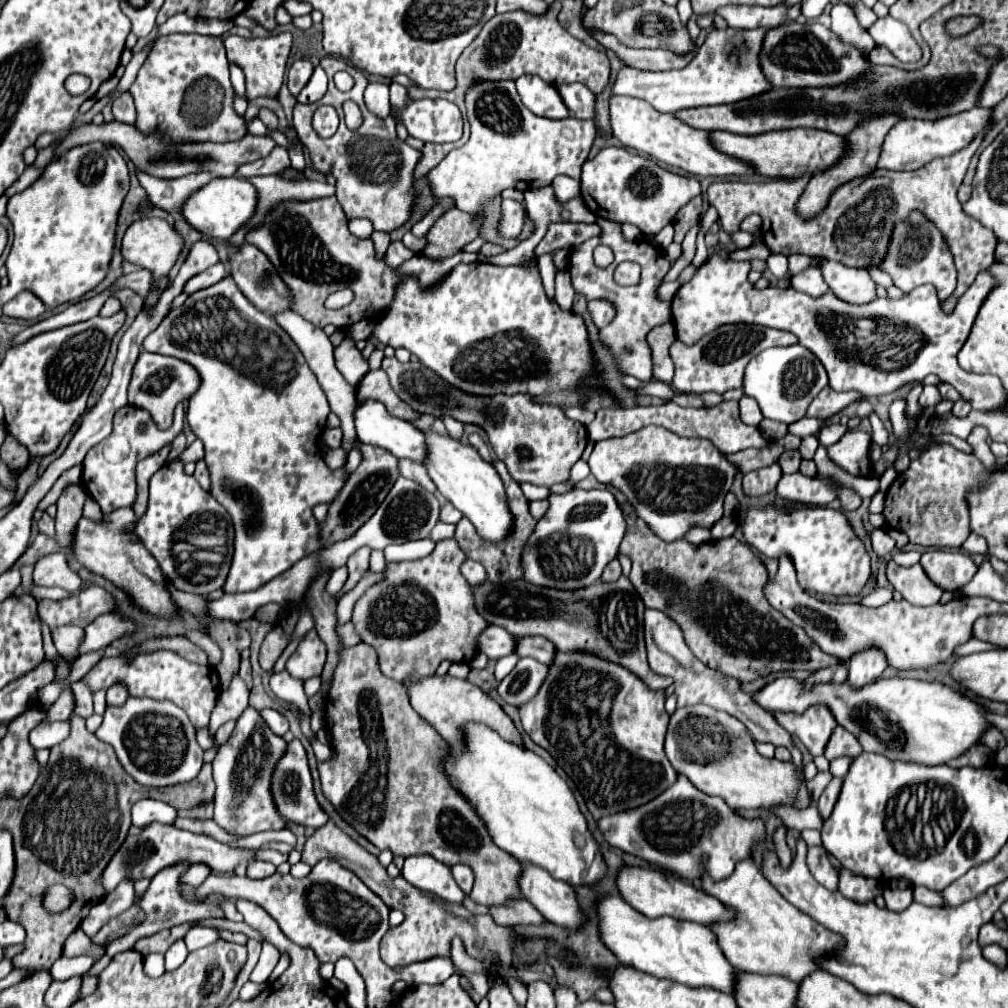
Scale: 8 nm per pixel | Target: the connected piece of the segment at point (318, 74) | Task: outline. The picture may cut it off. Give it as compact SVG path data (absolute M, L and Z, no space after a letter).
M320 65L314 69L314 75L312 75L312 79L308 81L308 85L302 89L302 93L298 95L298 101L300 103L316 103L316 101L320 101L322 97L324 97L324 93L326 93L326 83L328 83L328 79L326 79L326 72Z

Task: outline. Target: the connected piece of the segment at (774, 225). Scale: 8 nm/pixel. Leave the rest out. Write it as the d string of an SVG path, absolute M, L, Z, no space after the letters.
M992 121L974 137L974 141L970 141L970 145L966 145L964 149L956 151L950 157L940 157L936 161L930 161L928 165L916 169L916 171L886 171L886 169L876 169L866 177L858 177L840 185L828 199L828 205L812 219L800 217L800 213L796 211L796 203L800 199L800 195L804 193L810 177L792 177L788 179L780 179L780 181L770 181L770 183L742 183L742 181L714 181L708 187L708 201L718 209L720 215L720 223L724 227L726 233L734 233L740 225L740 221L750 215L750 213L758 213L762 217L762 241L764 245L772 251L772 253L784 253L786 257L792 253L804 253L810 257L824 257L824 259L834 259L846 267L870 267L870 265L880 265L880 261L884 259L884 253L888 251L888 243L890 243L890 233L896 221L902 221L908 217L908 213L912 209L920 209L930 221L936 223L936 227L944 233L952 255L954 255L954 263L958 269L958 287L953 293L953 299L944 301L944 309L946 311L954 311L956 301L966 293L966 289L972 285L972 281L976 279L976 275L990 267L994 263L994 249L996 249L996 235L990 229L984 229L984 225L976 223L972 217L968 217L956 197L958 187L962 185L962 179L968 171L970 159L972 155L978 151L984 135L992 129Z

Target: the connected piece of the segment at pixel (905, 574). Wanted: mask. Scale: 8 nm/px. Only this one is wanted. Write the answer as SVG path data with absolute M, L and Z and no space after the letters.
M888 561L886 577L892 587L912 605L934 605L943 594L943 590L928 579L920 565L900 567L894 561Z

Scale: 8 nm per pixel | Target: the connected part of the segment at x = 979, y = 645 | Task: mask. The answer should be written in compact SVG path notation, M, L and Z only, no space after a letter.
M973 638L970 641L966 642L965 644L956 647L954 655L960 657L960 656L970 655L973 653L994 650L994 649L999 649L999 648L996 647L995 645L992 645L991 643L980 641Z

